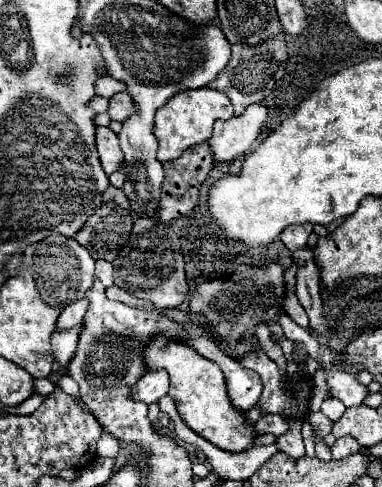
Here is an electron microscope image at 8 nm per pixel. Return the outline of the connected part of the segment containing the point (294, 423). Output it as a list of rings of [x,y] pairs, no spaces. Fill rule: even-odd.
[[[289,420],[289,432],[277,438],[277,448],[283,450],[285,454],[293,456],[293,458],[301,458],[305,454],[305,446],[301,440],[301,422],[299,420]]]

